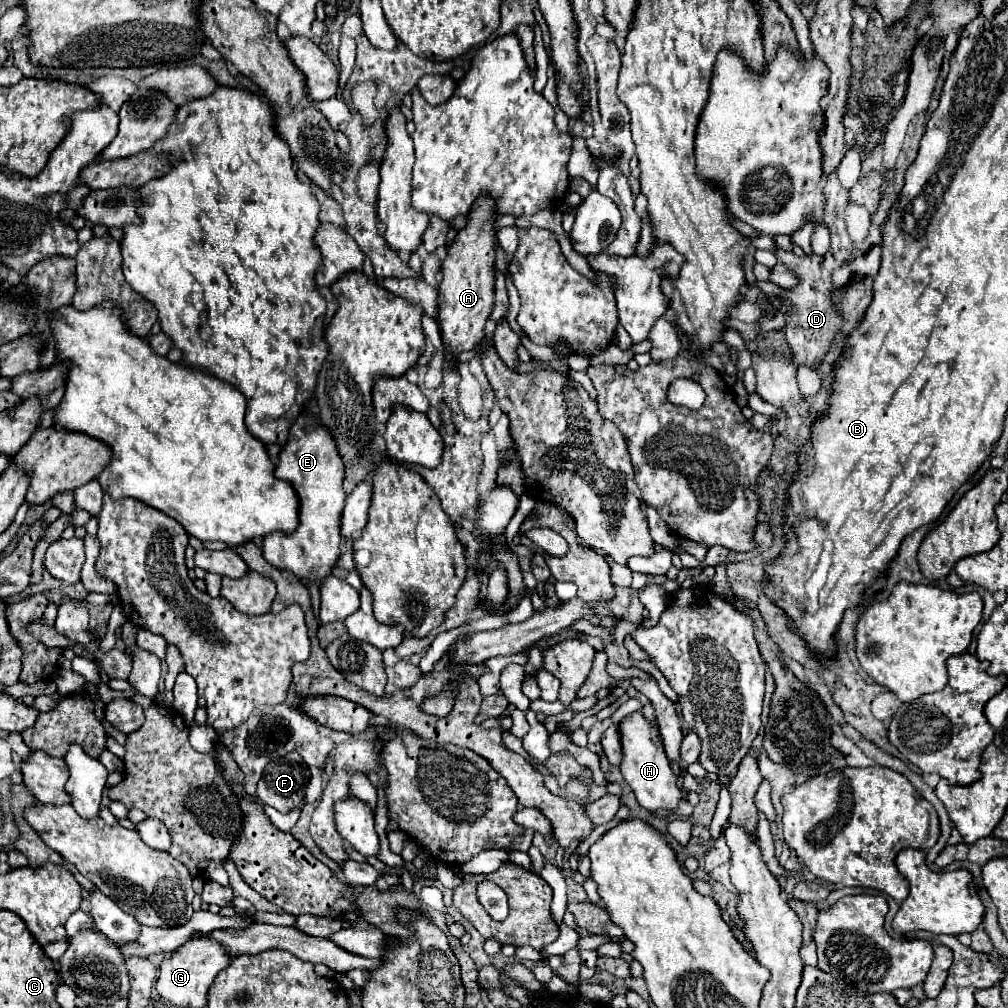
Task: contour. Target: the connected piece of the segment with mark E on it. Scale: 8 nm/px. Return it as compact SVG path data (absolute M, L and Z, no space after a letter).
M308 414L294 422L290 440L282 448L280 462L276 464L276 476L288 480L300 498L300 526L292 534L274 532L264 536L264 558L274 568L292 572L298 578L310 580L310 576L316 576L318 580L324 580L332 574L332 568L340 558L340 514L346 504L342 488L344 464L330 436L326 436Z

